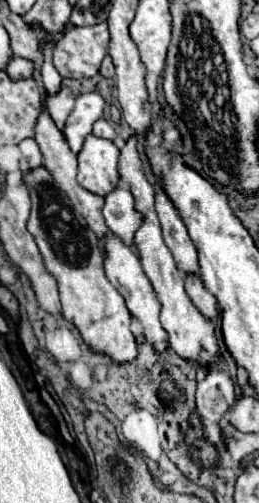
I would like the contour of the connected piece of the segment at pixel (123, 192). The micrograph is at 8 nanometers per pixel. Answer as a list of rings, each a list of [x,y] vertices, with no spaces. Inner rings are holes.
[[[117,186],[105,196],[105,204],[101,208],[105,224],[111,232],[115,232],[125,244],[131,244],[135,228],[139,228],[139,212],[133,208],[133,196],[127,188]]]

